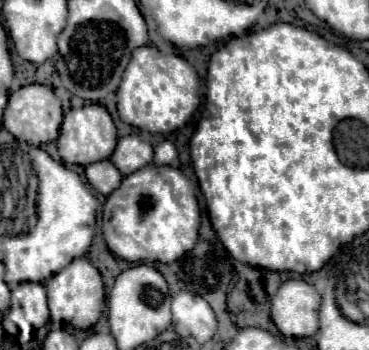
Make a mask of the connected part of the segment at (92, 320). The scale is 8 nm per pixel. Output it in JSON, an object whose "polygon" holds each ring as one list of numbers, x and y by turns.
{"polygon":[[87,258,73,260,61,272,51,276,49,282,45,282,45,288,53,324,71,324,73,328,87,330,99,322,105,306,105,288,99,270]]}

